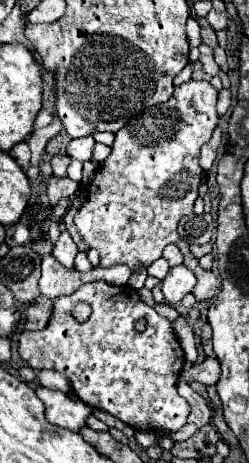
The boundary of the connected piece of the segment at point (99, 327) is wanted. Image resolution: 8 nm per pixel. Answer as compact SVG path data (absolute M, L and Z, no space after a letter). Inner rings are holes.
M91 282L83 284L71 296L59 296L53 300L53 314L47 328L37 332L21 332L19 334L19 356L27 362L27 366L35 370L51 368L65 374L73 386L73 392L79 400L83 400L91 408L99 408L125 422L133 430L169 430L175 432L183 428L189 416L189 404L185 398L177 394L177 382L181 368L185 364L185 354L173 336L171 322L159 316L153 308L149 308L131 286L113 286L107 282ZM77 302L87 302L93 308L93 314L87 322L79 324L71 316L71 308ZM139 318L147 320L145 332L135 332L135 322Z

